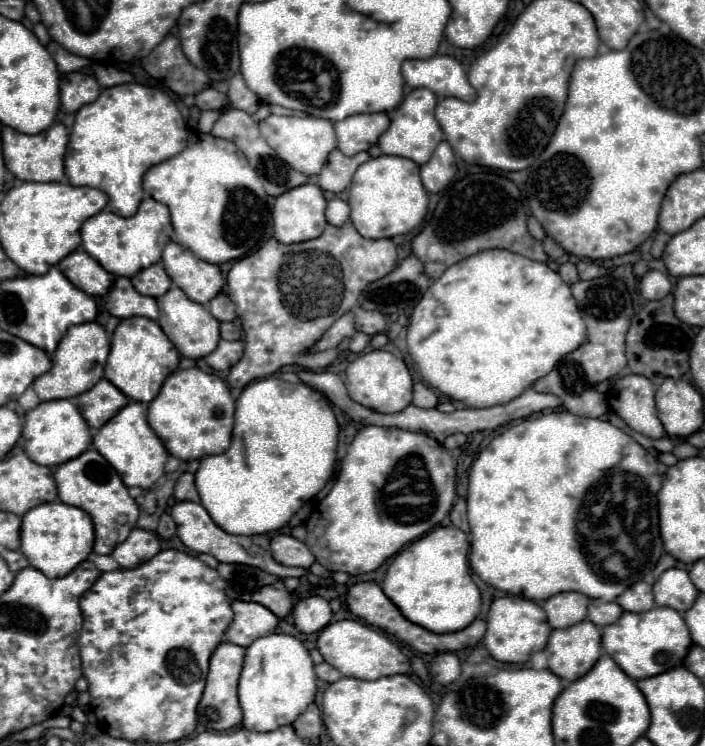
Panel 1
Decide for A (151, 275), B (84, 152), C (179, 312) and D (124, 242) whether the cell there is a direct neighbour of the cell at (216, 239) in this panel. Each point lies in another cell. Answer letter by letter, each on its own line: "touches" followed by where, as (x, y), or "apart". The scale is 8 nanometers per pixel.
A: apart
B: touches (159, 163)
C: apart
D: touches (168, 210)

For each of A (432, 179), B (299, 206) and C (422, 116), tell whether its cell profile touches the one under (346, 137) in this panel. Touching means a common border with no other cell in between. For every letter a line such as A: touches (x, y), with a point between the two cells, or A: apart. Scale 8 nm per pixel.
A: apart
B: apart
C: touches (383, 132)

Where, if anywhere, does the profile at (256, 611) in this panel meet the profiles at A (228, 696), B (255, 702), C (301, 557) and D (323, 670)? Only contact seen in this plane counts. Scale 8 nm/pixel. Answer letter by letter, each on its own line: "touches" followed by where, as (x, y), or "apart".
A: touches (234, 643)
B: touches (259, 638)
C: apart
D: apart

